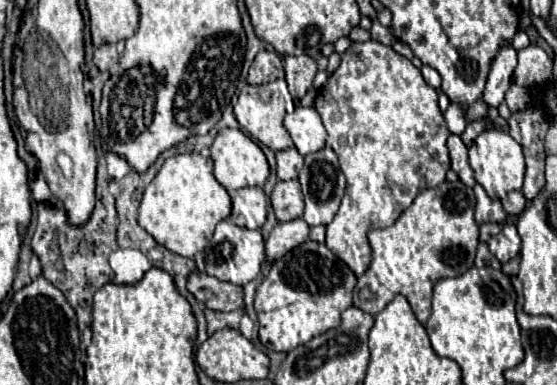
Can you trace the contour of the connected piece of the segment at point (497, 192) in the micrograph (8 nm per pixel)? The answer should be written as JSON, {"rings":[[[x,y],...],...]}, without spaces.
{"rings":[[[485,130],[469,146],[469,164],[475,172],[475,180],[485,188],[491,198],[505,200],[509,192],[521,190],[525,176],[525,158],[521,144],[517,144],[505,130]]]}

